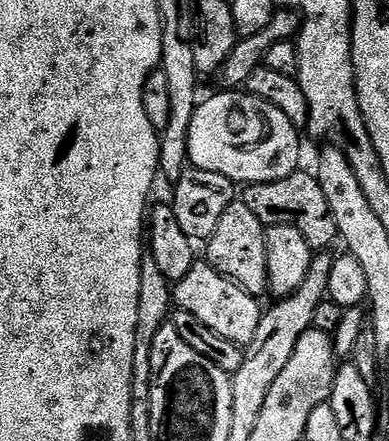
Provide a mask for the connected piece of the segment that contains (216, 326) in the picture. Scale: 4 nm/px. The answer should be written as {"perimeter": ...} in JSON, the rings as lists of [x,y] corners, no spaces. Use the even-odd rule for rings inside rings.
{"perimeter":[[[196,263],[185,279],[174,282],[173,301],[178,308],[201,319],[201,323],[205,323],[209,331],[221,335],[221,339],[229,339],[229,343],[244,347],[253,343],[253,335],[257,335],[257,323],[261,323],[265,312],[264,306],[259,306],[260,298],[249,295],[249,291],[237,287],[237,283],[206,263]]]}

